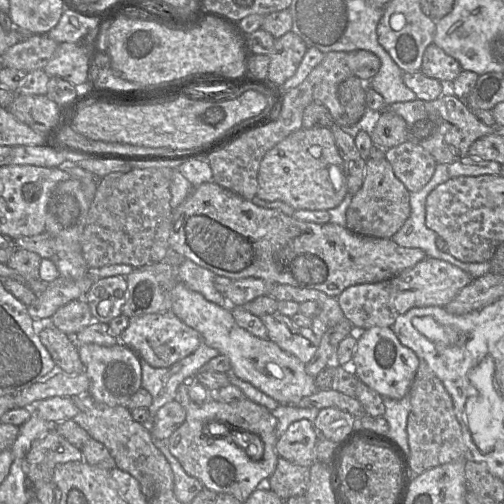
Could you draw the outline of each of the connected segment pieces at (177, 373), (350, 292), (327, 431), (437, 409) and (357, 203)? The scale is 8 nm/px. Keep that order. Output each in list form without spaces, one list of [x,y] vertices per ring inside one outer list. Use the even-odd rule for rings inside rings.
[[[202,340],[196,351],[169,367],[153,367],[139,356],[142,387],[152,395],[152,404],[147,408],[150,421],[163,405],[177,399],[177,390],[181,384],[193,379],[203,365],[219,354],[217,349]]]
[[[426,257],[387,280],[350,286],[337,300],[345,318],[360,332],[372,327],[391,327],[399,316],[412,308],[445,307],[472,280],[468,273],[457,266]]]
[[[322,408],[313,425],[326,439],[341,443],[356,430],[357,419],[338,408]]]
[[[419,360],[418,369],[409,389],[409,396],[407,434],[410,454],[408,458],[415,475],[421,475],[426,470],[439,465],[469,459],[461,426],[455,416],[452,398],[439,378],[422,360]]]
[[[367,159],[364,181],[351,199],[346,211],[346,227],[352,233],[380,239],[391,239],[410,215],[410,192],[395,176],[385,159]]]

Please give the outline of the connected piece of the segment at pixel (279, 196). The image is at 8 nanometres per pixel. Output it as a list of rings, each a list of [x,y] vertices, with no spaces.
[[[300,128],[270,149],[260,163],[256,195],[263,200],[283,201],[295,210],[329,210],[347,194],[343,159],[330,128]]]

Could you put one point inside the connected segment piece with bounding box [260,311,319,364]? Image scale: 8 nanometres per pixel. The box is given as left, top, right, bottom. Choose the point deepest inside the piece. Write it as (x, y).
(301, 342)

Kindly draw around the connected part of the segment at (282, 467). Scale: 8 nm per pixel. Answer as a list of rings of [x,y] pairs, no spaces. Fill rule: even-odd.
[[[279,457],[277,467],[265,485],[282,500],[304,495],[310,478],[309,467],[294,464]]]

